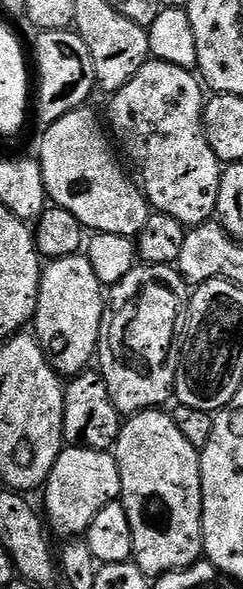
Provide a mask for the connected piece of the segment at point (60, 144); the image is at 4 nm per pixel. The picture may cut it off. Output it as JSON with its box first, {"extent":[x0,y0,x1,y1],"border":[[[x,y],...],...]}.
{"extent":[37,109,151,239],"border":[[[89,109],[73,110],[42,131],[44,134],[37,152],[37,159],[43,172],[45,191],[54,205],[71,212],[86,231],[134,239],[142,233],[149,219],[151,213],[149,201],[140,185],[134,179],[132,181],[119,164],[111,148],[112,141],[104,123],[101,124],[96,114]]]}

